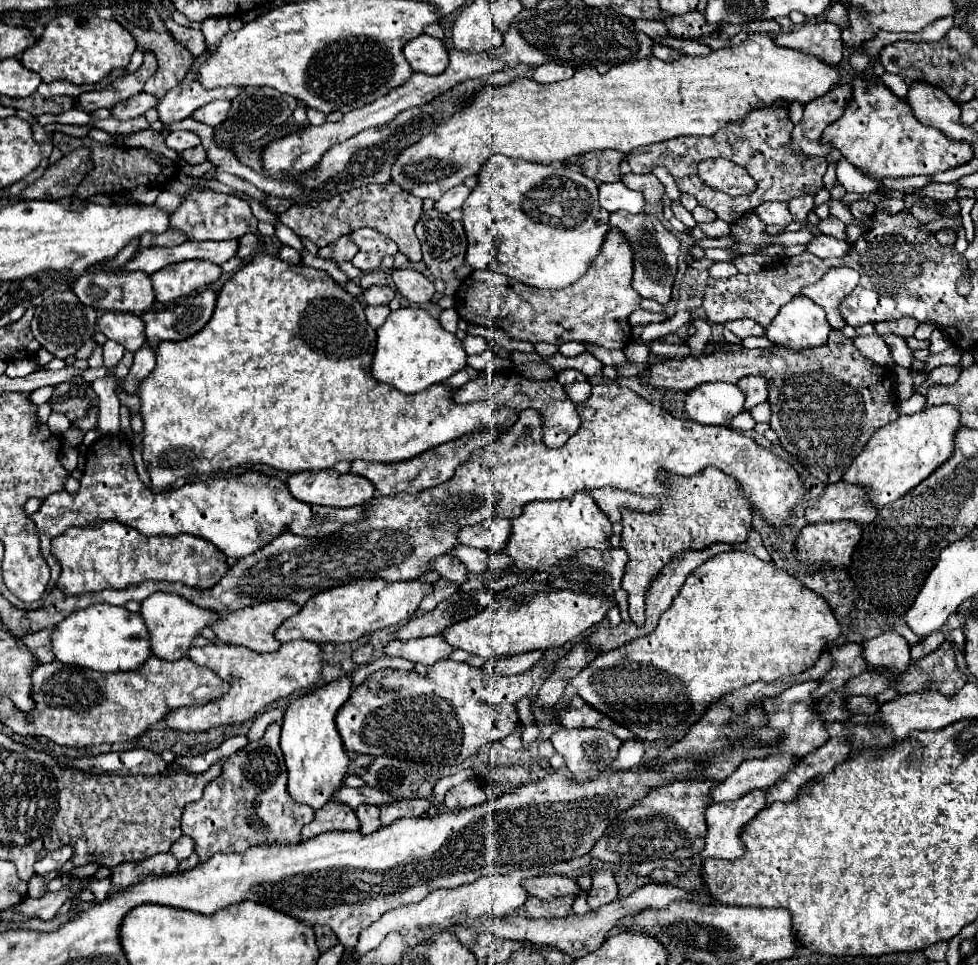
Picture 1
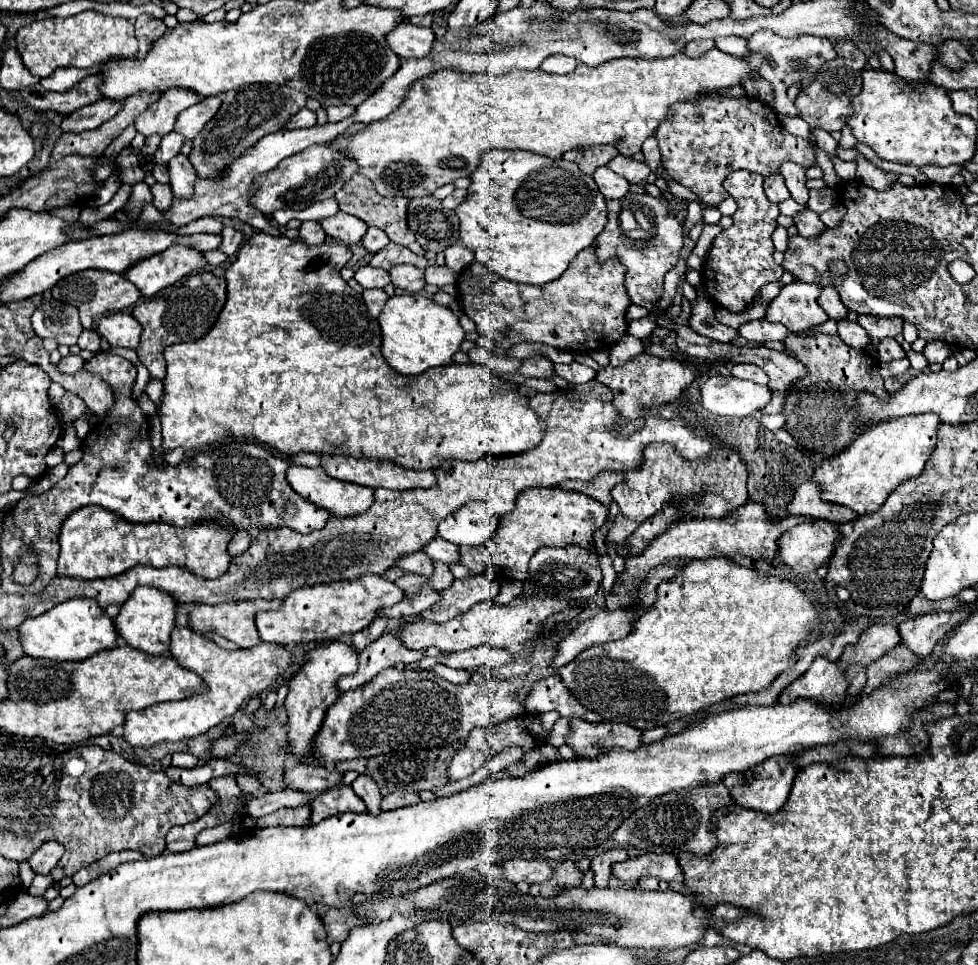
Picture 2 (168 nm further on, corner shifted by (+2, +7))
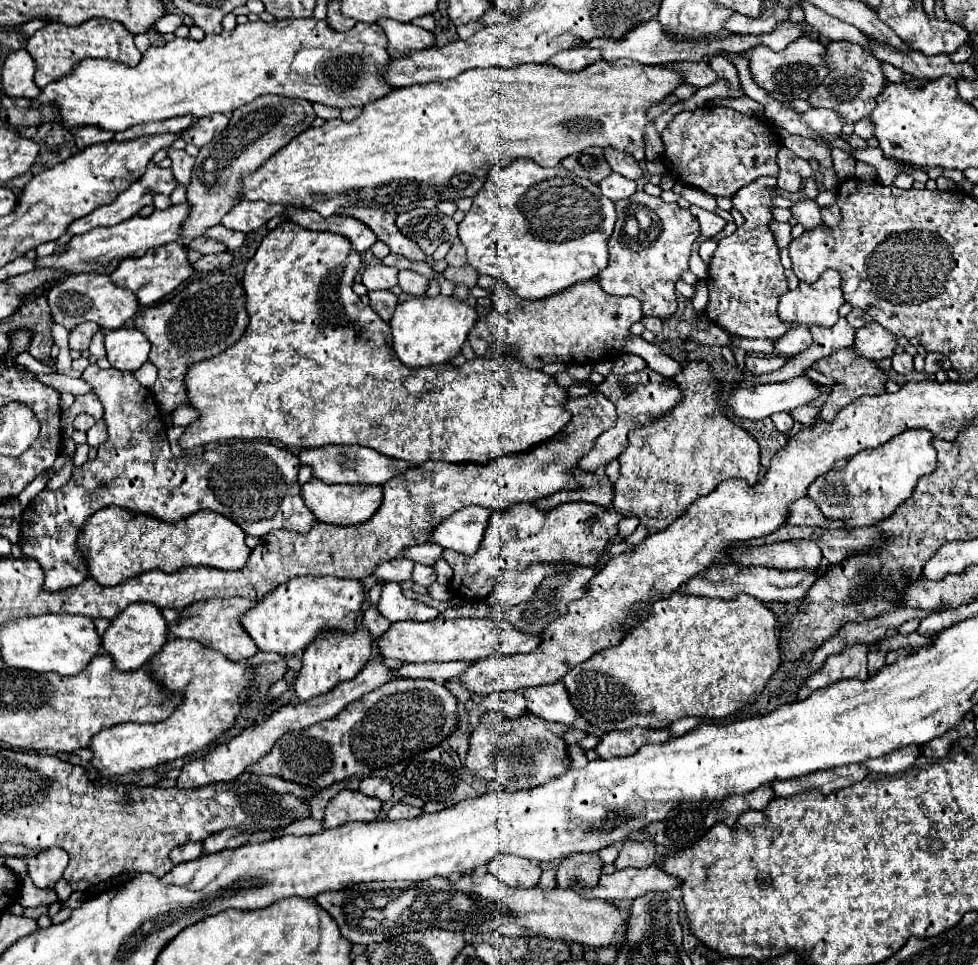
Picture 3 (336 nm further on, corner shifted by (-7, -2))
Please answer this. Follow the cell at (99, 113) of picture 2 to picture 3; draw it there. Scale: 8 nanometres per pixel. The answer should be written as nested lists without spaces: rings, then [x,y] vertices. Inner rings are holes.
[[[79,127],[73,133],[75,137],[75,145],[83,151],[95,143],[103,143],[103,141],[111,141],[113,133],[111,131],[101,131],[99,127]]]

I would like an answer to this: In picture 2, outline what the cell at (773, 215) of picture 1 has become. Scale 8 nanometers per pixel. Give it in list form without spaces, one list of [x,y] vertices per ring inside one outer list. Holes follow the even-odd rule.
[[[780,174],[764,178],[764,192],[766,192],[766,196],[768,196],[768,200],[772,204],[780,204],[780,202],[784,202],[784,200],[790,198],[788,188],[784,184],[784,178]]]

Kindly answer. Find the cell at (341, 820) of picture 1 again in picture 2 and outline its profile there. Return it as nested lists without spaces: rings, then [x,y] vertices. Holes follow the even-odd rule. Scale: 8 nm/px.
[[[336,786],[332,790],[326,790],[322,794],[318,794],[312,802],[312,824],[318,824],[324,818],[336,816],[336,814],[344,814],[344,812],[366,812],[366,804],[354,794],[354,790],[350,786]]]

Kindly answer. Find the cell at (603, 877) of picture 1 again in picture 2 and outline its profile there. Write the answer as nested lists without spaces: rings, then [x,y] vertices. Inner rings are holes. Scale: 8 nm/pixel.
[[[614,848],[614,850],[608,850],[604,854],[598,854],[592,864],[590,864],[590,870],[594,872],[594,886],[598,888],[604,888],[608,886],[608,880],[612,876],[612,864],[620,862],[620,860],[626,860],[628,854],[626,850],[620,850],[620,848]]]

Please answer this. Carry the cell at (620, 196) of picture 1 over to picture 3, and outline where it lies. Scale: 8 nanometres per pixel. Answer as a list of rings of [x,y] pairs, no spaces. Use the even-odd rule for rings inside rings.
[[[611,173],[609,177],[605,177],[601,181],[601,193],[605,197],[609,197],[611,201],[619,201],[619,199],[627,199],[635,193],[635,181],[631,179],[625,179],[623,175],[617,175],[617,173]]]

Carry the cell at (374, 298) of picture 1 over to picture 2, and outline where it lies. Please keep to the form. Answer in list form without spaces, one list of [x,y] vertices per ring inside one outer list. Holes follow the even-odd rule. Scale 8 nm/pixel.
[[[362,266],[356,270],[354,280],[362,286],[362,288],[384,288],[386,284],[390,284],[390,274],[382,268],[372,268],[372,266]]]

